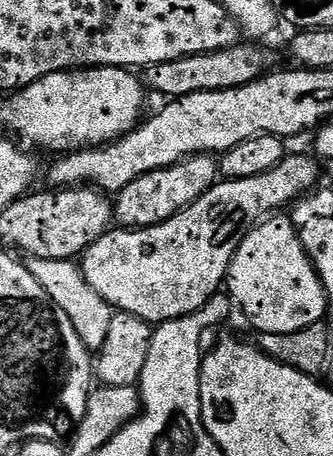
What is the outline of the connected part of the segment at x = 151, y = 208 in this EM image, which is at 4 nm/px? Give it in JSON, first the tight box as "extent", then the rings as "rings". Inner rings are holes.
{"extent":[115,154,218,230],"rings":[[[196,154],[173,166],[138,176],[134,184],[126,184],[126,188],[115,195],[115,221],[126,230],[145,230],[157,226],[198,201],[217,181],[218,162],[211,154]]]}

